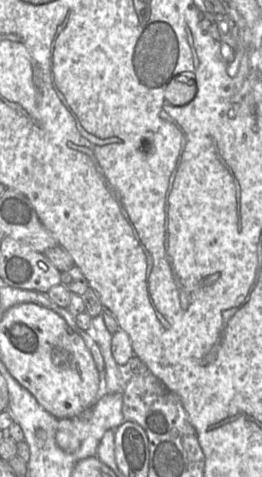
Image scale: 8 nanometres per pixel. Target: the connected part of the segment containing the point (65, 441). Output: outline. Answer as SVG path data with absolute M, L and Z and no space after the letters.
M91 408L76 417L59 419L55 434L57 445L66 453L76 452L89 434L90 419Z

